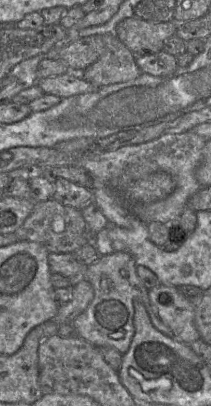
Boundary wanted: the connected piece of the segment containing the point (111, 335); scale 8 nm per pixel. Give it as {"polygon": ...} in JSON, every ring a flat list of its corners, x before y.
{"polygon":[[114,251,101,256,96,262,84,268,80,278,86,279,92,286,94,296,87,309,76,317,72,325,77,336,96,347,112,347,125,354,134,336,134,300,139,300,146,308,154,327,172,338,171,329,166,326,151,306,146,289,137,275,134,257,123,251]]}

